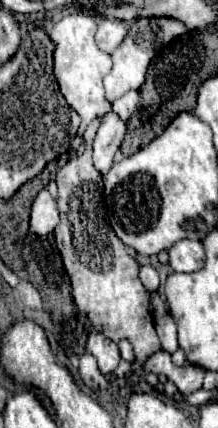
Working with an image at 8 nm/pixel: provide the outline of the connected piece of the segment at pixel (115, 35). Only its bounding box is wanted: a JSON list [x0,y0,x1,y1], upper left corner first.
[96,18,126,54]

